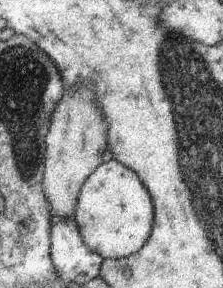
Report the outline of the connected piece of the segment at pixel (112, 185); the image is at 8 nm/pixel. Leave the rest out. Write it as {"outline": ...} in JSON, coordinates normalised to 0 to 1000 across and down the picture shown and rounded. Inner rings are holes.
{"outline":[[[516,549],[475,559],[368,656],[336,760],[386,847],[471,899],[614,885],[695,806],[695,688],[632,611]]]}

